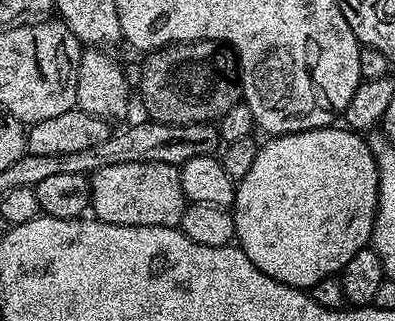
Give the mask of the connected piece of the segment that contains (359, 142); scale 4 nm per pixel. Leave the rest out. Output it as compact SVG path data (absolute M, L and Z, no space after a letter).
M343 125L318 127L317 129L298 131L288 135L277 135L268 138L266 141L267 144L264 145L263 143L258 148L253 165L249 165L248 172L245 173L243 179L238 180L235 188L233 214L235 216L237 246L249 257L249 261L253 261L253 265L257 265L257 269L261 269L261 273L265 273L290 287L310 289L317 285L317 281L338 276L343 267L349 265L349 261L353 256L361 248L370 244L373 225L375 224L375 214L379 208L379 170L377 169L377 161L371 151L370 142L360 132L352 131Z

